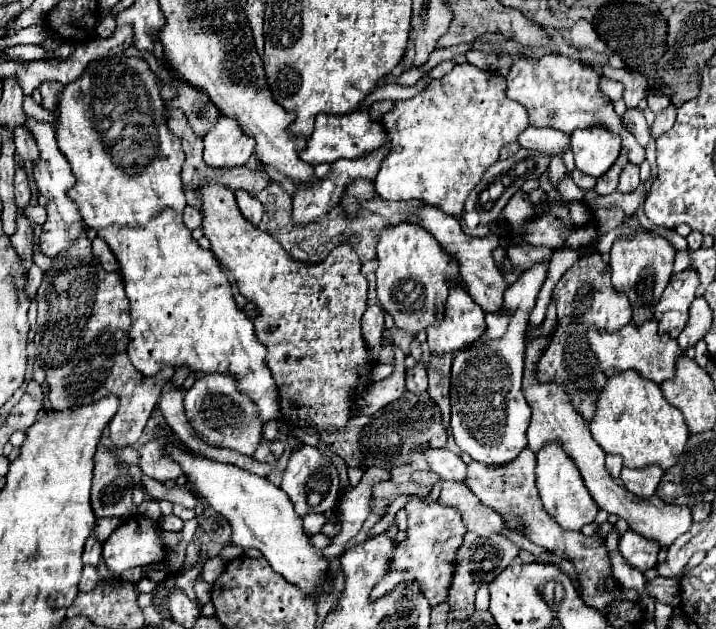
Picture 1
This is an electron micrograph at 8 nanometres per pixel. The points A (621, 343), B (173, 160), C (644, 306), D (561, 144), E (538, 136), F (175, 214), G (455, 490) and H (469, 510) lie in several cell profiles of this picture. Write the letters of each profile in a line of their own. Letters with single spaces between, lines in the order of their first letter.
A
B F
C
D E
G H

